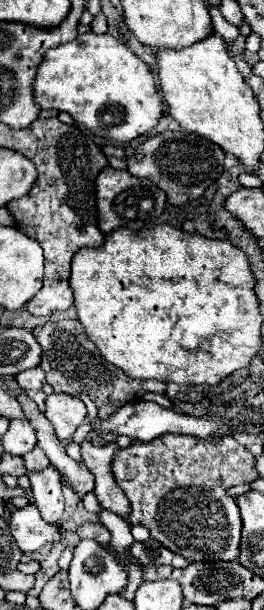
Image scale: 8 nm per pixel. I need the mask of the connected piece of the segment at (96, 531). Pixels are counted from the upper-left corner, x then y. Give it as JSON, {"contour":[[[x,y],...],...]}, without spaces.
{"contour":[[[91,522],[91,524],[83,524],[79,530],[77,530],[77,534],[79,534],[79,538],[93,538],[95,542],[99,542],[99,544],[109,544],[109,540],[111,540],[111,532],[103,526],[103,524],[99,524],[99,522]]]}

